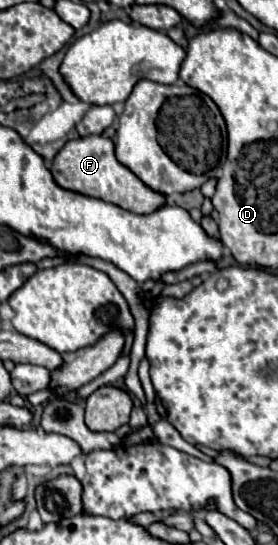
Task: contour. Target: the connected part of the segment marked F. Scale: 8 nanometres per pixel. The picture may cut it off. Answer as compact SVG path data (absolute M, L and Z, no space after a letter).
M85 136L69 140L53 158L53 180L65 190L79 192L91 198L101 198L135 214L151 214L165 202L165 198L157 192L151 192L151 188L147 188L129 168L119 164L119 160L113 154L113 148L113 142L103 136Z

